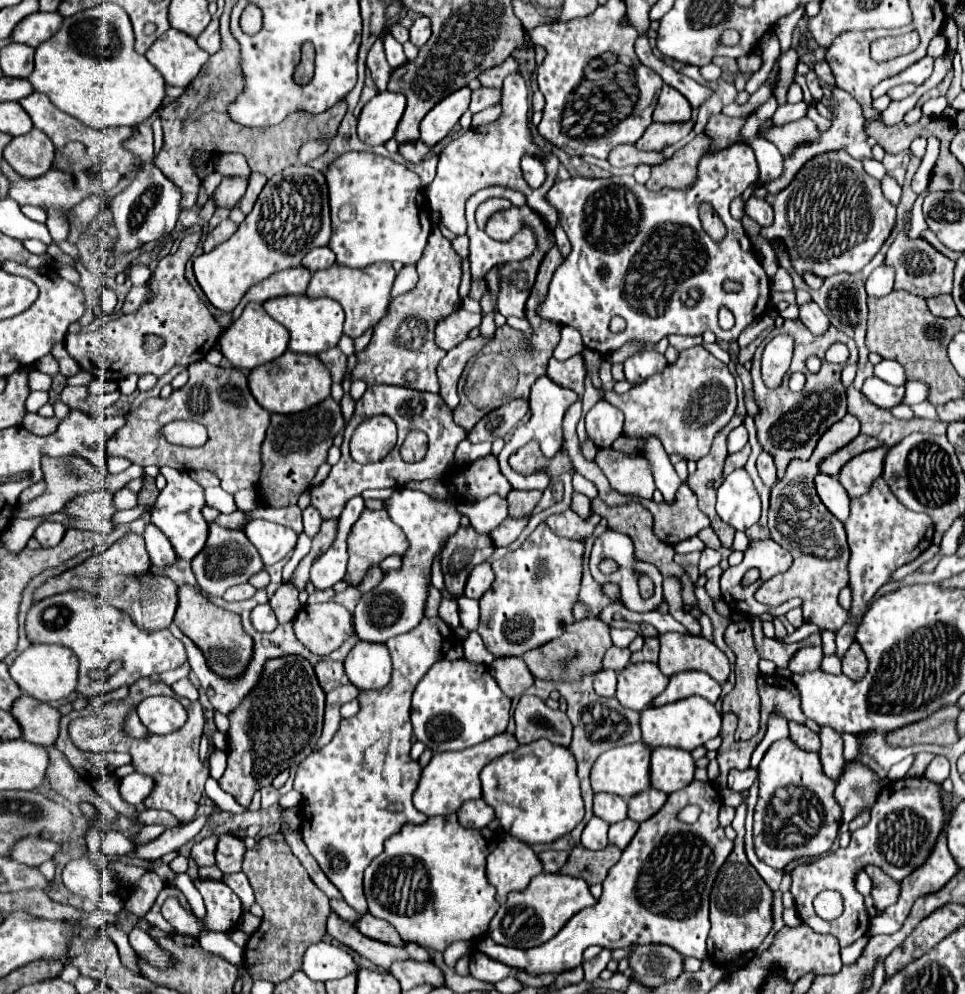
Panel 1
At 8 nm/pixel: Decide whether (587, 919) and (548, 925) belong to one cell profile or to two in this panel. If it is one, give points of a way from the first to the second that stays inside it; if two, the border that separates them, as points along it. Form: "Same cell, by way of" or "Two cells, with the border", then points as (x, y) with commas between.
Two cells, with the border (497, 943), (507, 947), (525, 949), (543, 945), (543, 943), (553, 939), (569, 922), (571, 917), (574, 917), (583, 909), (596, 905), (597, 900)

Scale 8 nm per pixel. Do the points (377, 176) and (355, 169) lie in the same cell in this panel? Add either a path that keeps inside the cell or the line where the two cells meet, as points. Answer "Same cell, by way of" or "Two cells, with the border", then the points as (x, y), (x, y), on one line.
Same cell, by way of (367, 170)

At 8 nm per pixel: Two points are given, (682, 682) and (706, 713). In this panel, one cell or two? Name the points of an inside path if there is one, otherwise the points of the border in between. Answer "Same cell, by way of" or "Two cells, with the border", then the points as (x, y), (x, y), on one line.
Two cells, with the border (651, 706), (662, 707), (663, 705), (692, 696), (704, 697), (707, 701), (714, 704)

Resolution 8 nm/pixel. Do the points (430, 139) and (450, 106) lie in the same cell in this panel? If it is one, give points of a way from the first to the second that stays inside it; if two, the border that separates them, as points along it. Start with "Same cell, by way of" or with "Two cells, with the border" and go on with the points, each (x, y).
Same cell, by way of (429, 120)

